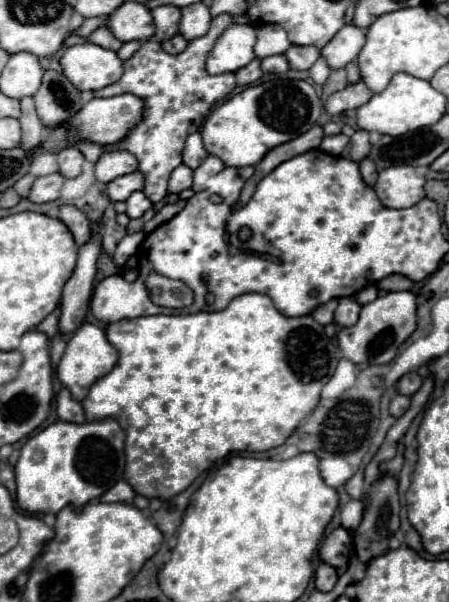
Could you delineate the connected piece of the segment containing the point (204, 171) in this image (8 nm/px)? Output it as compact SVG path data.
M208 155L208 157L204 159L204 163L194 171L192 189L194 189L194 191L202 191L202 189L204 189L204 177L208 177L208 175L212 175L212 173L220 173L224 167L226 167L226 165L224 165L218 157Z

